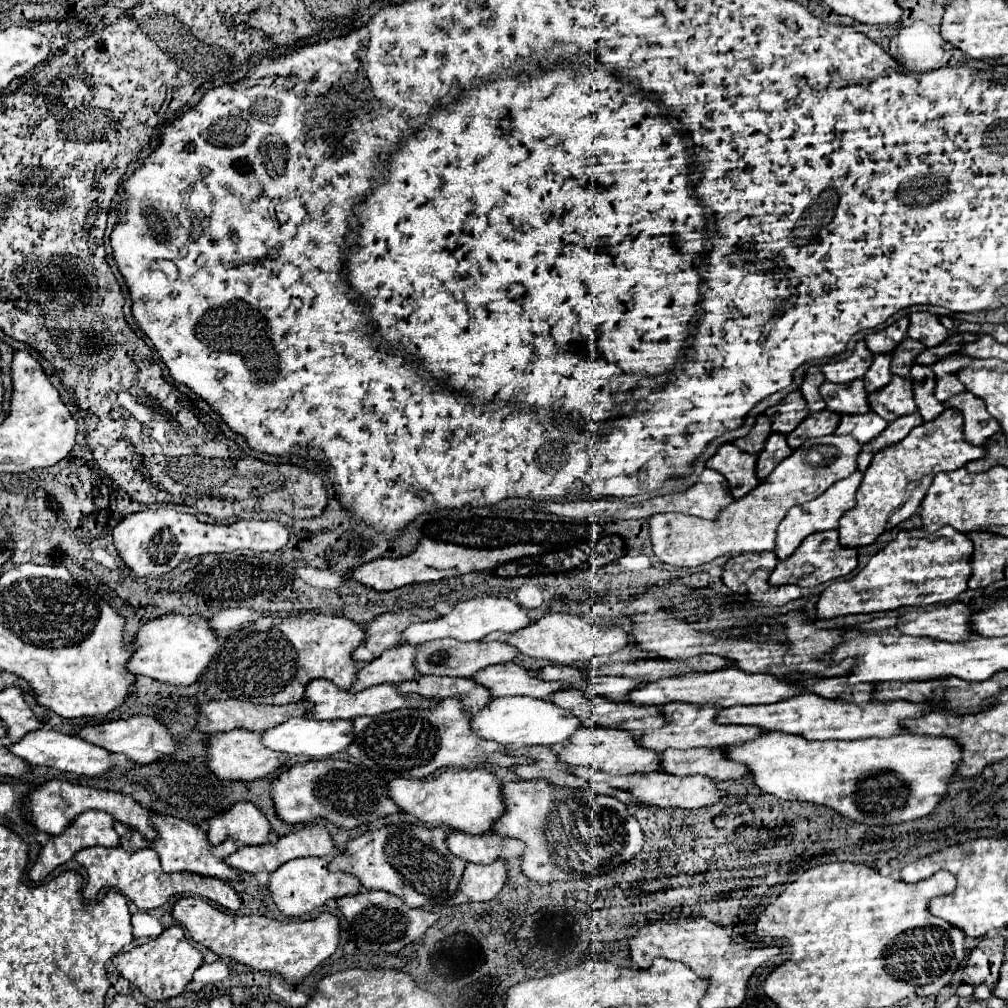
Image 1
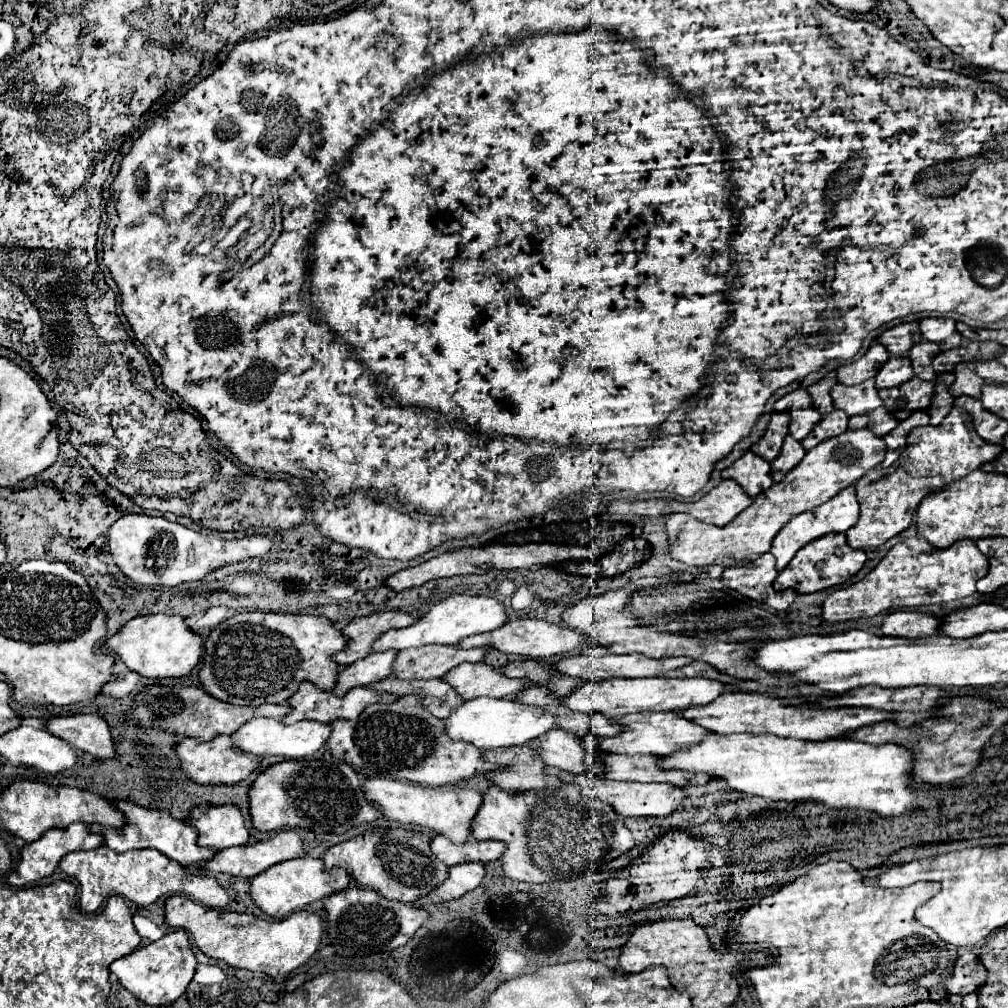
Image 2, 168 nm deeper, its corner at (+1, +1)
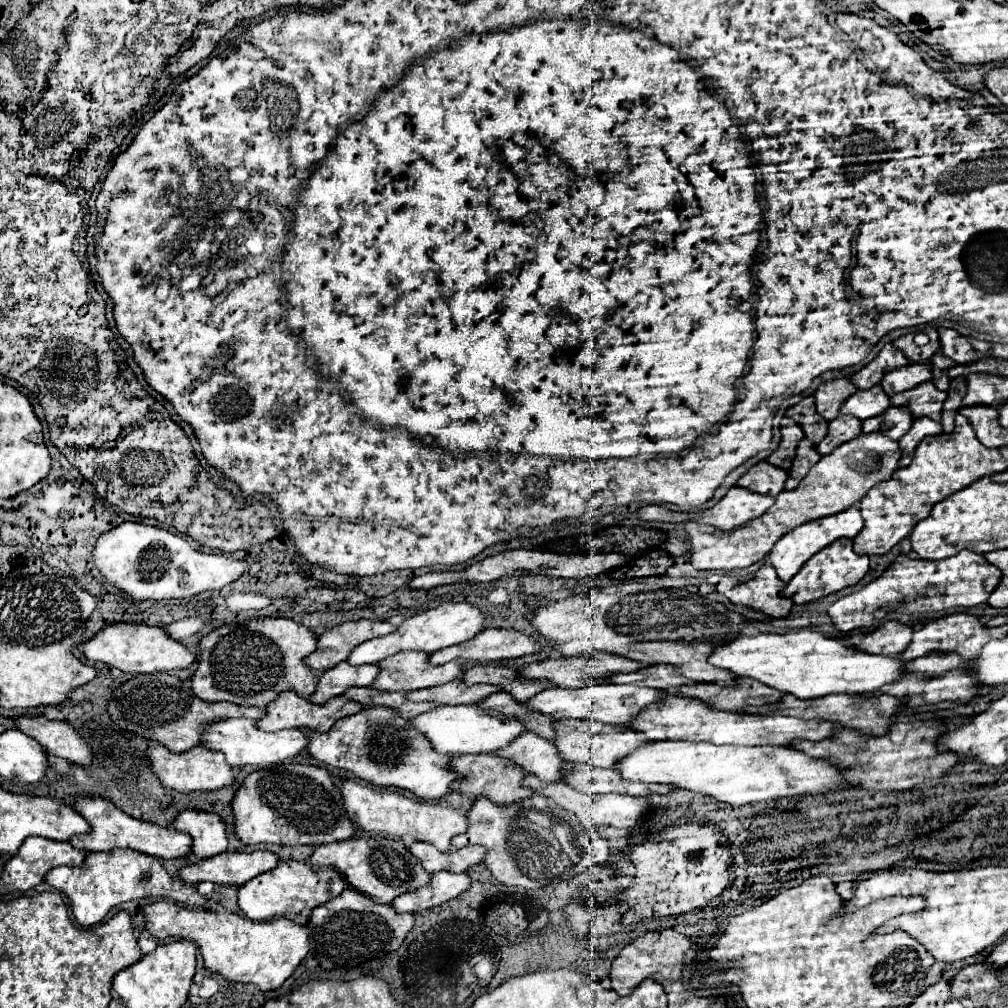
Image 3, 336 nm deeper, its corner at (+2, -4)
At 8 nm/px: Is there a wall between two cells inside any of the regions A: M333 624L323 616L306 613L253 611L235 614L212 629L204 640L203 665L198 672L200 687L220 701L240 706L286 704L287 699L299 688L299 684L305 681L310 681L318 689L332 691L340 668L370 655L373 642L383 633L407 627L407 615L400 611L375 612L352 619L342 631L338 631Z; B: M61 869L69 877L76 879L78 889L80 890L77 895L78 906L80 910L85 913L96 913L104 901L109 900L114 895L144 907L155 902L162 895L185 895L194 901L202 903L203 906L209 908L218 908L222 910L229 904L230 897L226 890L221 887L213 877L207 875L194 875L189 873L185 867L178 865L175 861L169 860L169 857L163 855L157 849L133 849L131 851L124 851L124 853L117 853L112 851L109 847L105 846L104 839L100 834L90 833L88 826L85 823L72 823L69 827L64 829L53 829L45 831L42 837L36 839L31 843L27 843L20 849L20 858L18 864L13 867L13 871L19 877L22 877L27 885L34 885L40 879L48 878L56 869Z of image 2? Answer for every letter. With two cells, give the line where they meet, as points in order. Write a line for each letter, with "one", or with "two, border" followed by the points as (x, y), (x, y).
A: two, border (342, 631), (341, 633), (345, 637), (345, 644), (332, 657), (340, 667)
B: two, border (103, 844), (88, 850), (68, 852), (58, 862), (58, 867)

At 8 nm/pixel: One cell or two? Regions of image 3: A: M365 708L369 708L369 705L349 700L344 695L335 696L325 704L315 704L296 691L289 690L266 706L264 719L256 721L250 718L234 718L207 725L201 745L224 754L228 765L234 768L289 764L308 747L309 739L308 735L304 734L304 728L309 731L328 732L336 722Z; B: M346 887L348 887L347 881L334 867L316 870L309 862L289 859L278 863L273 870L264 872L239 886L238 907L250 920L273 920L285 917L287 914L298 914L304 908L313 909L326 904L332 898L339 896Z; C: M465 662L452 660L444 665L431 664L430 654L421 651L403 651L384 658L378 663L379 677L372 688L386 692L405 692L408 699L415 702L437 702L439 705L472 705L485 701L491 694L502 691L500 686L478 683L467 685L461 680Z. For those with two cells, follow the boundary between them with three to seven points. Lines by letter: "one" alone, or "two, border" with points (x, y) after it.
A: two, border (257, 721), (256, 724), (261, 729), (268, 731), (290, 727), (302, 729)
B: one
C: two, border (460, 677), (455, 677), (430, 687), (413, 689), (406, 693)

